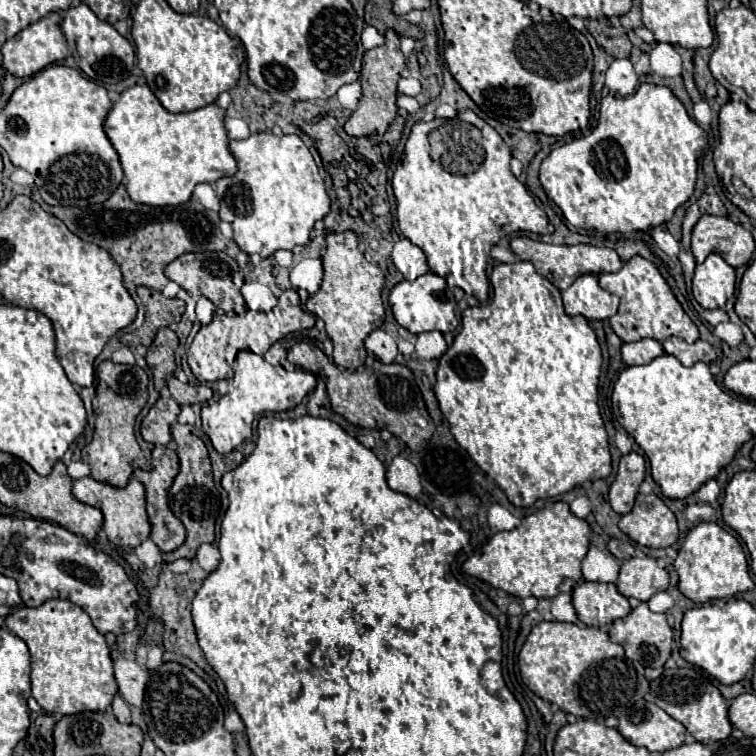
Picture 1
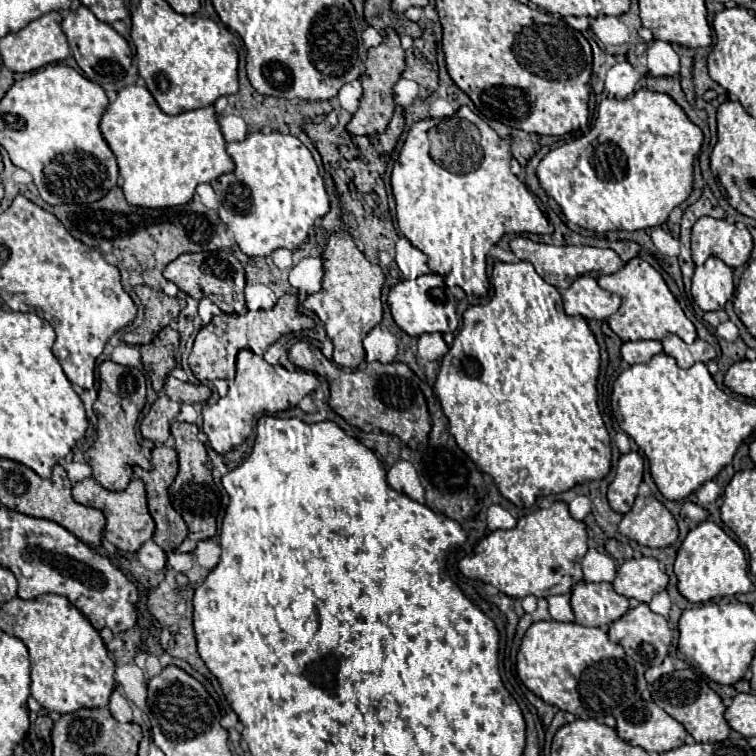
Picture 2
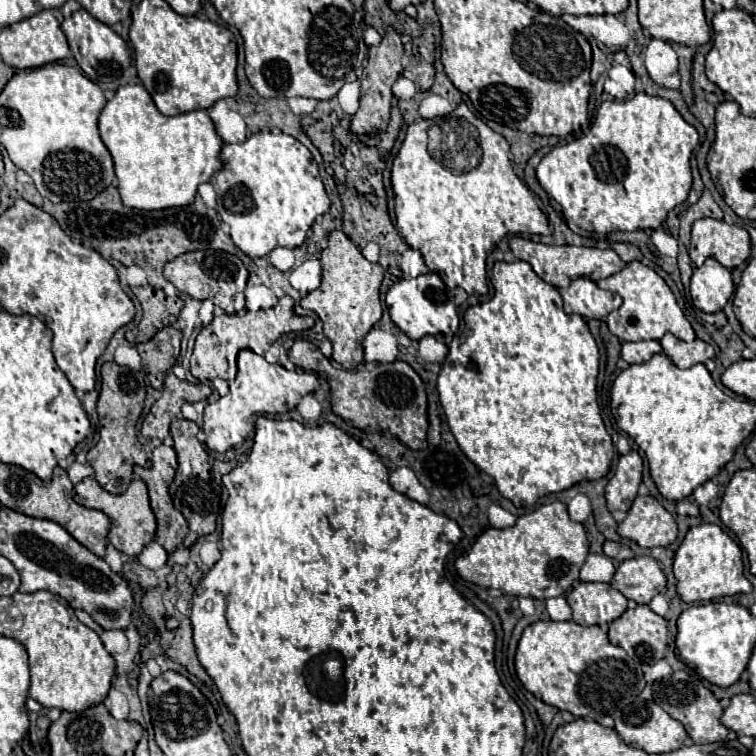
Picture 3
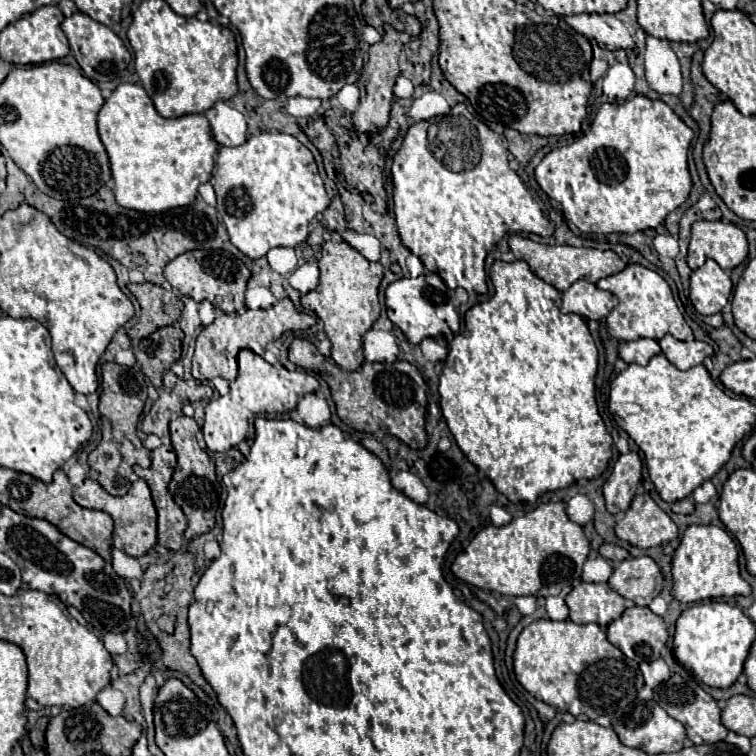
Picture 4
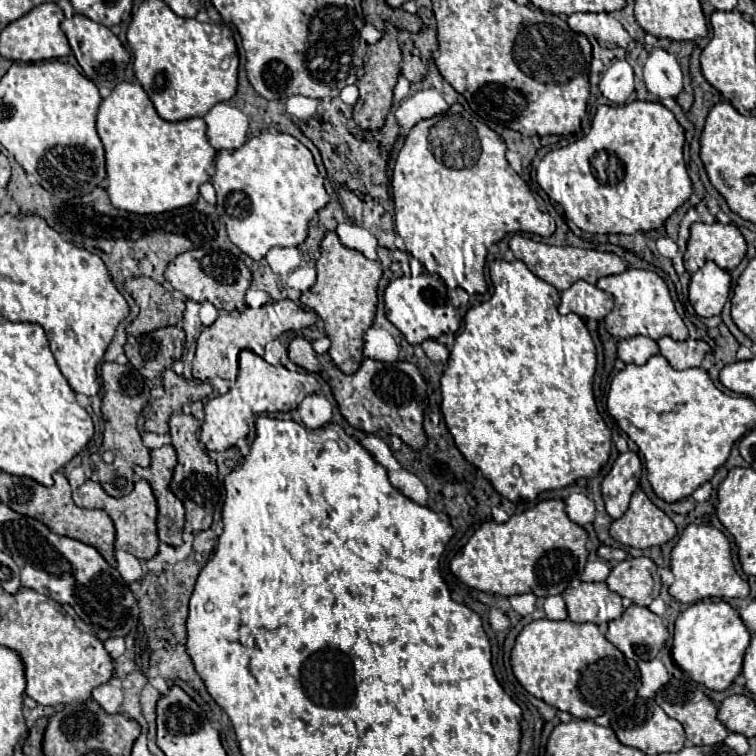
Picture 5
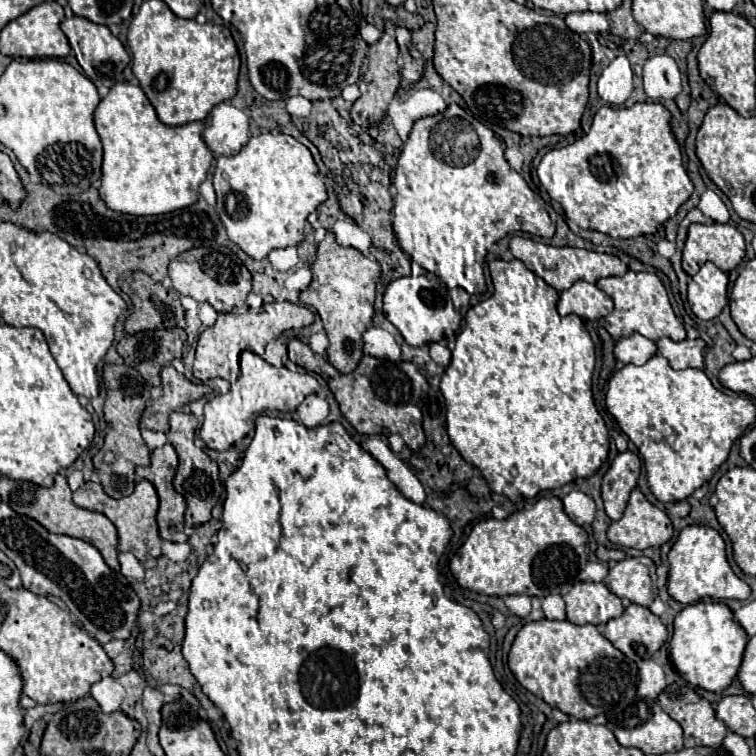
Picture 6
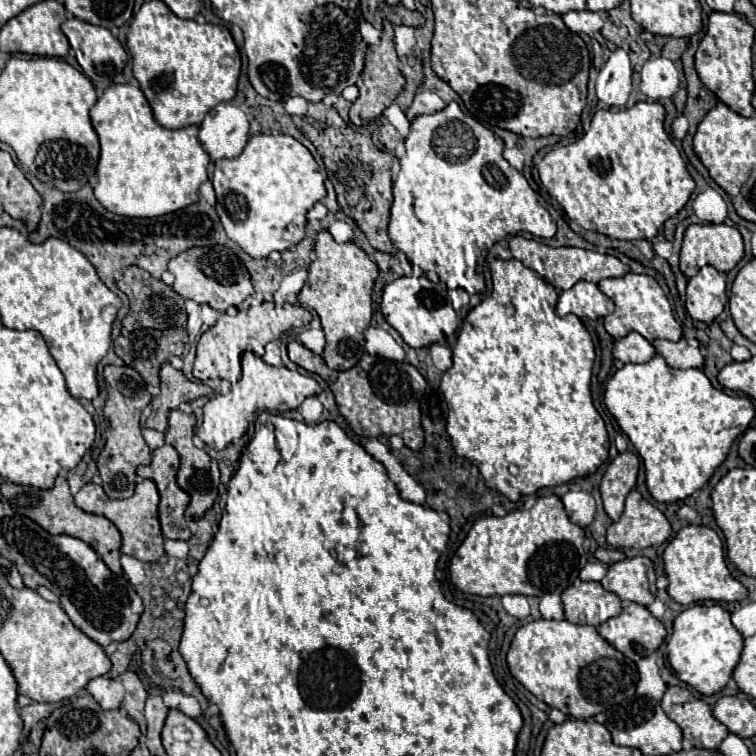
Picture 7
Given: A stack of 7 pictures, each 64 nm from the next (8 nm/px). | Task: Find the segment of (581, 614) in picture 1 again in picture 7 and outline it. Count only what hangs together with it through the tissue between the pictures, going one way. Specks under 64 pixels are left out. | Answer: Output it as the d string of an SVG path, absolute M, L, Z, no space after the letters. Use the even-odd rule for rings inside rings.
M576 580L562 592L566 620L572 624L600 626L622 612L622 602L616 594L602 588L600 582Z

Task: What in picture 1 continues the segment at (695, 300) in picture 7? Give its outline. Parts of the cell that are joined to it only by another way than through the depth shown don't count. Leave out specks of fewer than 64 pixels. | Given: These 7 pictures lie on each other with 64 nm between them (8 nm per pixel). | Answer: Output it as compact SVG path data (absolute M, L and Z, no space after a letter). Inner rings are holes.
M710 254L702 264L696 264L692 294L702 308L724 308L726 300L736 292L736 274L720 254Z

